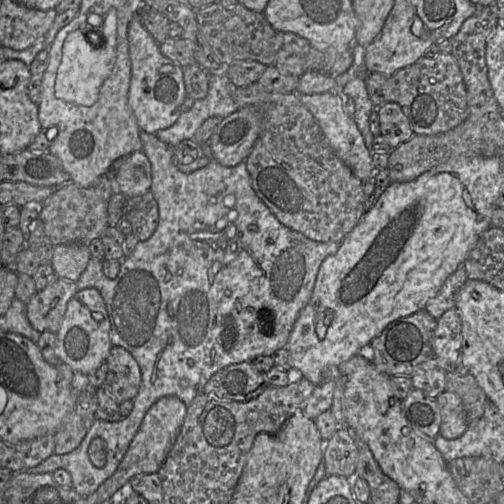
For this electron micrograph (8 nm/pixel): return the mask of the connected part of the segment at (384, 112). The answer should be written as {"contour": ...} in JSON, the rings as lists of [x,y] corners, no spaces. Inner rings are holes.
{"contour":[[[388,102],[375,110],[379,116],[380,134],[392,149],[414,135],[409,119],[397,103]]]}

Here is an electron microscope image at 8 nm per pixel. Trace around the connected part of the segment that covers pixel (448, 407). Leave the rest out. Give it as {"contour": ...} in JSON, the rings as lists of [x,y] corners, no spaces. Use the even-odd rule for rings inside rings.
{"contour":[[[445,390],[436,402],[440,412],[439,434],[445,439],[456,439],[467,429],[468,422],[461,399],[453,392]]]}

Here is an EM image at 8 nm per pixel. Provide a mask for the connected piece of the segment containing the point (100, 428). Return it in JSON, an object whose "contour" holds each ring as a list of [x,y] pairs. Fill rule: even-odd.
{"contour":[[[140,131],[140,139],[142,142],[141,151],[146,155],[151,165],[152,182],[150,192],[153,194],[159,210],[157,228],[149,239],[139,241],[134,252],[121,261],[121,268],[115,279],[109,279],[103,273],[103,260],[91,257],[86,269],[75,282],[78,290],[93,287],[100,292],[109,315],[111,325],[109,335],[111,344],[126,349],[139,364],[142,381],[138,394],[133,399],[133,409],[127,417],[119,421],[109,422],[96,419],[80,445],[72,452],[62,455],[52,454],[36,467],[24,470],[29,473],[41,474],[53,473],[55,470],[63,468],[71,474],[73,489],[82,496],[88,496],[94,493],[102,483],[115,473],[135,437],[144,416],[150,407],[160,398],[176,396],[189,406],[197,396],[203,393],[203,388],[207,381],[219,370],[230,365],[251,362],[259,356],[272,356],[277,350],[287,347],[297,317],[312,296],[316,277],[322,262],[328,256],[334,255],[341,245],[341,242],[316,242],[297,231],[283,226],[255,194],[251,186],[251,178],[247,171],[245,161],[234,167],[222,166],[214,160],[209,145],[204,144],[201,146],[203,147],[204,154],[210,159],[208,165],[191,173],[184,173],[173,163],[174,147],[170,147],[168,144],[160,141],[154,134],[144,131]],[[228,195],[234,196],[235,199],[235,204],[232,209],[229,209],[223,204],[223,198]],[[211,197],[216,198],[216,203],[213,205],[209,204],[209,199]],[[96,437],[102,438],[105,444],[107,462],[102,468],[95,467],[89,457],[90,443]]]}

